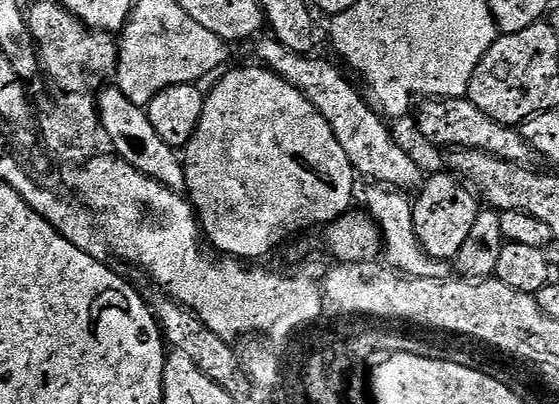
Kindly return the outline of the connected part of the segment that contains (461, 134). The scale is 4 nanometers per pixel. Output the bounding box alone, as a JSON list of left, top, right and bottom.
[417,97,533,165]

